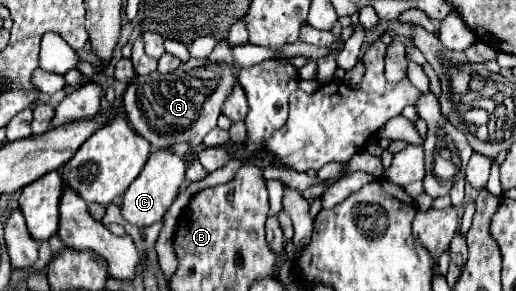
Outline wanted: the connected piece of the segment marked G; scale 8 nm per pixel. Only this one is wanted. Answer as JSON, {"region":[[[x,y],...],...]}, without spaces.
{"region":[[[220,41],[208,57],[192,59],[168,75],[156,71],[134,77],[124,93],[124,109],[130,125],[154,147],[170,147],[178,141],[198,147],[204,135],[216,127],[222,103],[228,97],[228,91],[232,91],[232,83],[236,83],[230,53],[232,47],[226,41]]]}

